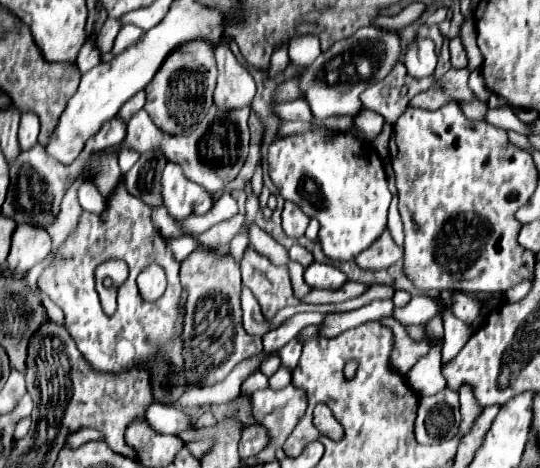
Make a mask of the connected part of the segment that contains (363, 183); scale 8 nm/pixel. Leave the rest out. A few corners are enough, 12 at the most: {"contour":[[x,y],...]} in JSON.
{"contour":[[327,129],[275,139],[269,177],[351,261],[387,227],[379,153]]}

